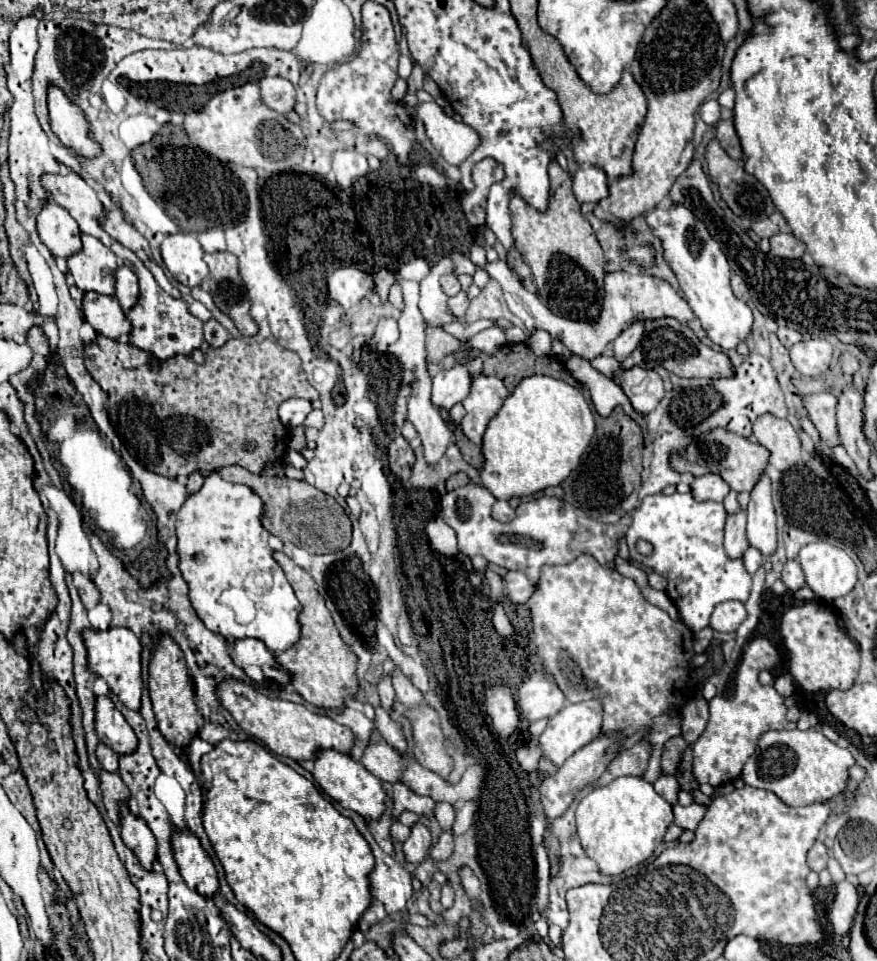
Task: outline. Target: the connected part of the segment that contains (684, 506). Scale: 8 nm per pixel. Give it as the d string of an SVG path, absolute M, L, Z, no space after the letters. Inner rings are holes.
M659 493L659 495L649 495L641 501L641 505L633 511L633 523L625 533L631 561L635 561L635 563L639 563L647 569L653 569L667 579L669 599L679 609L685 625L695 633L709 625L709 617L711 617L715 605L719 605L723 601L731 601L731 599L745 603L747 597L749 597L749 591L751 591L751 575L747 573L743 559L741 557L731 559L731 557L727 557L727 553L723 549L725 517L727 517L727 513L725 513L721 503L715 503L715 501L703 501L701 503L701 501L695 501L691 497L691 493L673 493L673 495ZM639 539L645 539L653 545L651 555L645 557L637 551Z

